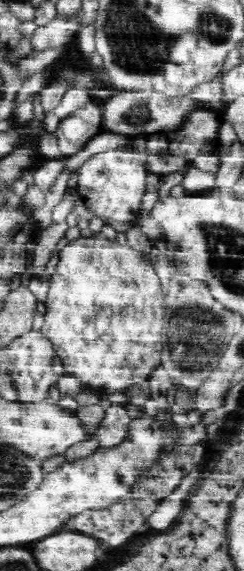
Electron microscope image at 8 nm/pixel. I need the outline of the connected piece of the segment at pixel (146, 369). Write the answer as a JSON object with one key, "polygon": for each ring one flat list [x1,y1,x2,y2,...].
{"polygon":[[94,233,64,245,59,251,56,271,48,278,41,332,53,343,66,374,78,377,84,385,104,385,121,390,125,390,126,381,142,381,150,375,161,361,166,297,149,254,138,251,128,243,122,245,117,240,112,241,104,233]]}

